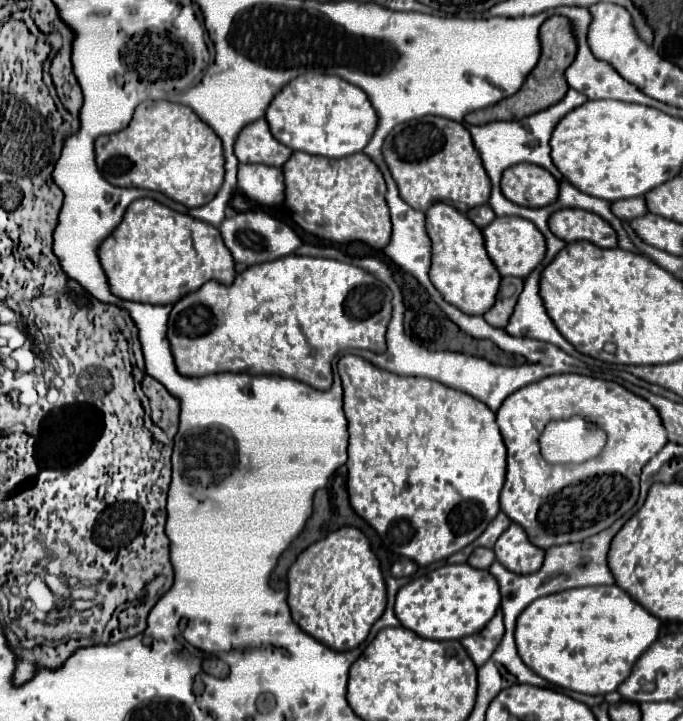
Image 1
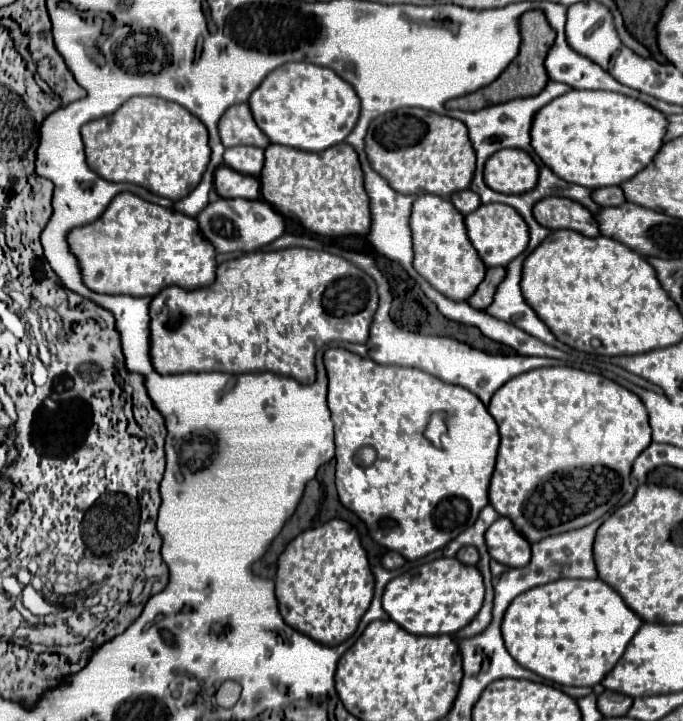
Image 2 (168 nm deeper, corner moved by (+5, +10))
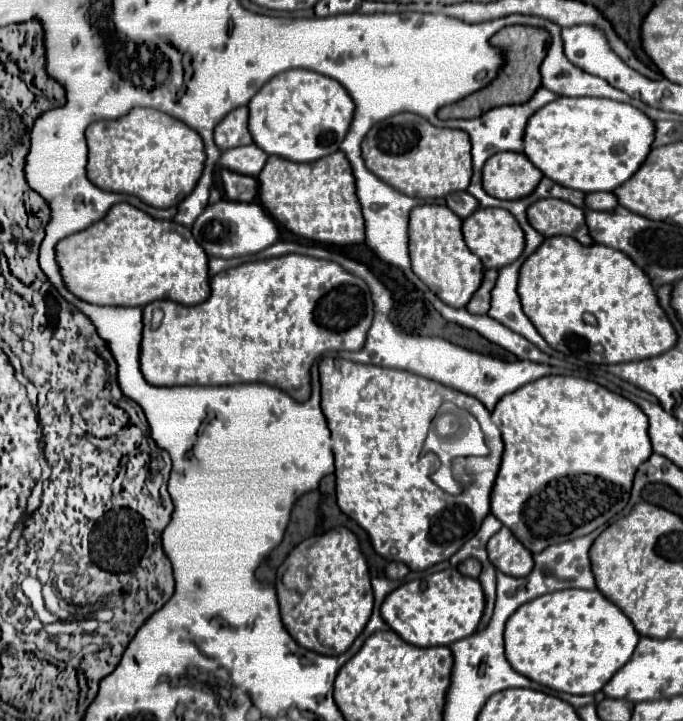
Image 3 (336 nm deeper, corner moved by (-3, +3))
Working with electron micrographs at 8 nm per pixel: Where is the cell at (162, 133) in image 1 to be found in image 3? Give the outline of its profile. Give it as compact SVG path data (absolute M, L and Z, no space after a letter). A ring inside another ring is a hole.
M134 107L128 115L120 119L90 123L86 129L86 143L86 175L96 187L100 187L102 191L134 195L142 203L148 203L156 209L168 209L178 205L188 193L192 193L192 185L196 185L196 179L200 179L200 173L204 169L204 145L200 135L194 129L188 129L188 125L184 125L182 121L176 121L174 117L164 115L156 109Z

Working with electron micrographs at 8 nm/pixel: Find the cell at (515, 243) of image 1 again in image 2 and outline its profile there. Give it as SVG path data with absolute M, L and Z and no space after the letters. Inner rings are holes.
M482 204L478 210L466 216L466 228L472 246L478 250L486 266L508 266L508 262L526 250L530 240L528 224L516 210L512 210L512 206L506 204Z

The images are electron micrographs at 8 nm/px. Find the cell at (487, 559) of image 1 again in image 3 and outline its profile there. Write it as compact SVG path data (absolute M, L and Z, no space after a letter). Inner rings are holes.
M466 559L466 561L462 561L462 563L458 565L458 571L460 571L462 575L466 575L466 577L478 579L478 575L480 575L480 563L478 563L476 559Z

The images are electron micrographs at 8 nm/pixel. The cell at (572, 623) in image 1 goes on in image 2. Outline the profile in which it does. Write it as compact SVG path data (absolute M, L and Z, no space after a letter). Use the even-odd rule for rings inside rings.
M562 578L538 588L532 588L512 600L504 614L502 636L508 652L516 662L538 676L562 686L596 686L622 658L628 642L644 622L630 610L620 594L604 580L570 580Z

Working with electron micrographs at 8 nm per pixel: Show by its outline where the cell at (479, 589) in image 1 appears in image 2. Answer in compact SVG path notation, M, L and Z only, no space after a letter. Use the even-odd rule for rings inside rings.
M438 558L410 568L408 572L390 580L382 596L382 608L396 624L404 626L404 630L410 634L424 636L454 636L456 630L472 622L472 618L480 612L482 602L484 578L480 570L476 566L462 564L458 558Z

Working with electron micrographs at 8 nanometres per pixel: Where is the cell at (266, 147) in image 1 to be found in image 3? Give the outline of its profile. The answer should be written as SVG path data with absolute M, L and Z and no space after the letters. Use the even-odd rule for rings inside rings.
M236 107L232 109L216 127L214 127L214 143L218 145L220 151L240 147L240 145L250 145L252 137L248 133L248 109L246 107Z

